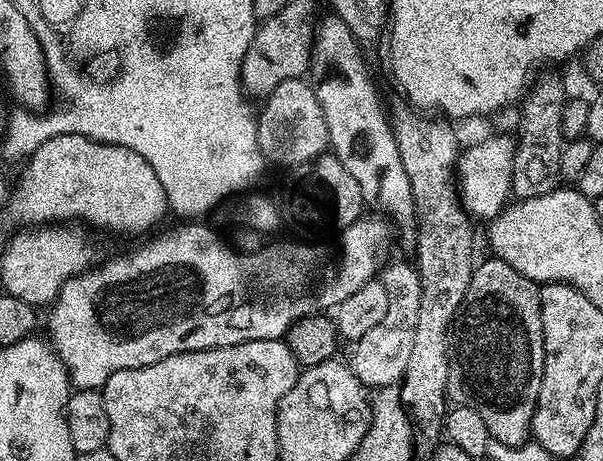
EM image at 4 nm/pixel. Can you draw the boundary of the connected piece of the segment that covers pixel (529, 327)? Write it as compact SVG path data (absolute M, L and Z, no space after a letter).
M490 256L490 261L485 261L474 268L471 275L471 283L467 287L467 295L463 299L463 303L459 307L456 317L453 319L453 327L449 335L449 378L447 379L447 397L450 402L457 405L466 405L475 411L479 411L479 415L483 415L483 423L487 423L487 431L490 438L499 443L507 443L508 445L523 445L530 440L533 432L533 416L535 415L535 407L539 399L539 387L543 379L543 367L545 366L545 348L543 347L543 323L541 322L541 290L538 282L527 279L527 275L523 275L519 271L515 271L515 267L511 267L511 263L501 260L500 257Z

